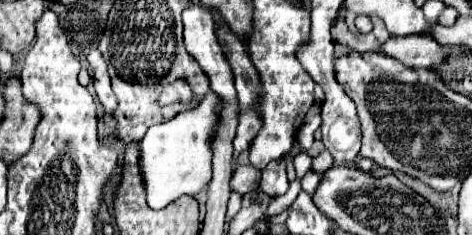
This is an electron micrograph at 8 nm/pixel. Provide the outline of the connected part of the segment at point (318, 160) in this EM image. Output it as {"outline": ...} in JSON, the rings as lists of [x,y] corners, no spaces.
{"outline":[[[324,149],[317,157],[313,158],[311,169],[323,174],[331,165],[333,165],[333,158],[329,151]]]}

